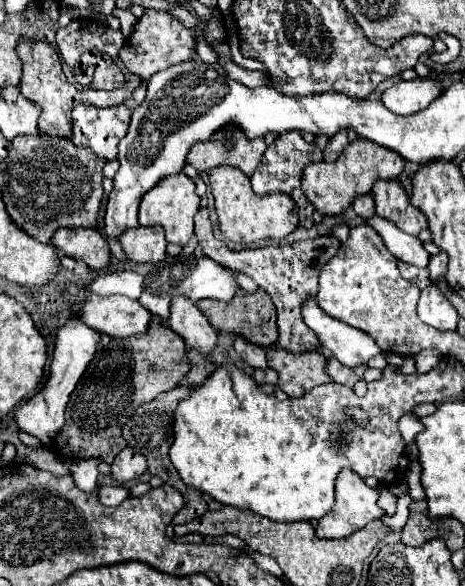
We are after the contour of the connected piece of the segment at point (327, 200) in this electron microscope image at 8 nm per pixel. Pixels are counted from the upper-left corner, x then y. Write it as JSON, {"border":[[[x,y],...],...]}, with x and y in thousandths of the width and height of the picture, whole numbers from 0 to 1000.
{"border":[[[763,237],[751,244],[729,271],[720,278],[673,278],[656,285],[656,295],[647,302],[647,323],[656,336],[673,346],[673,353],[695,367],[733,367],[763,336],[798,329],[811,305],[854,305],[858,295],[871,285],[871,271],[841,254],[828,254],[819,247],[802,247],[785,237]]]}

